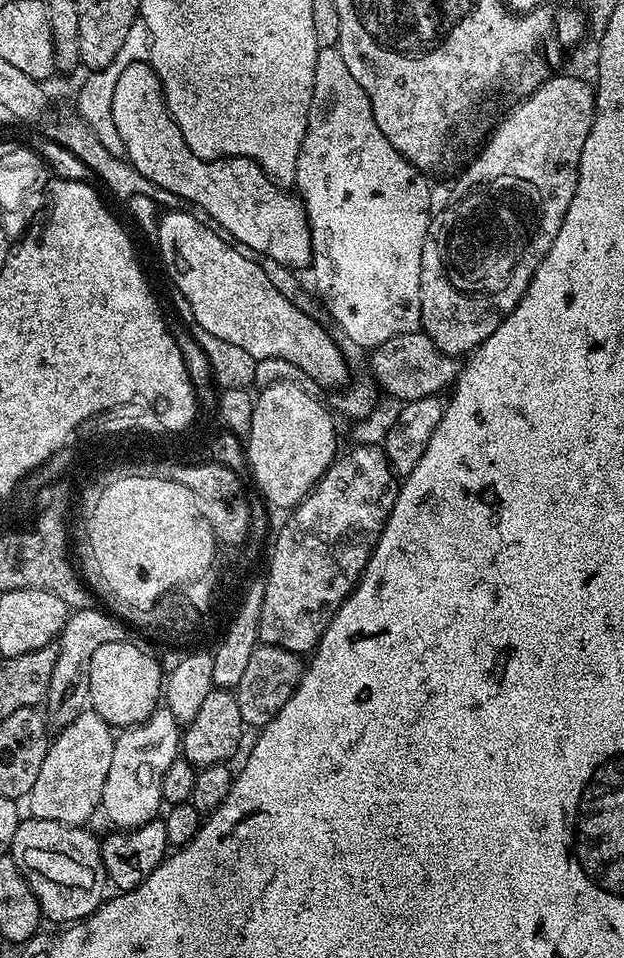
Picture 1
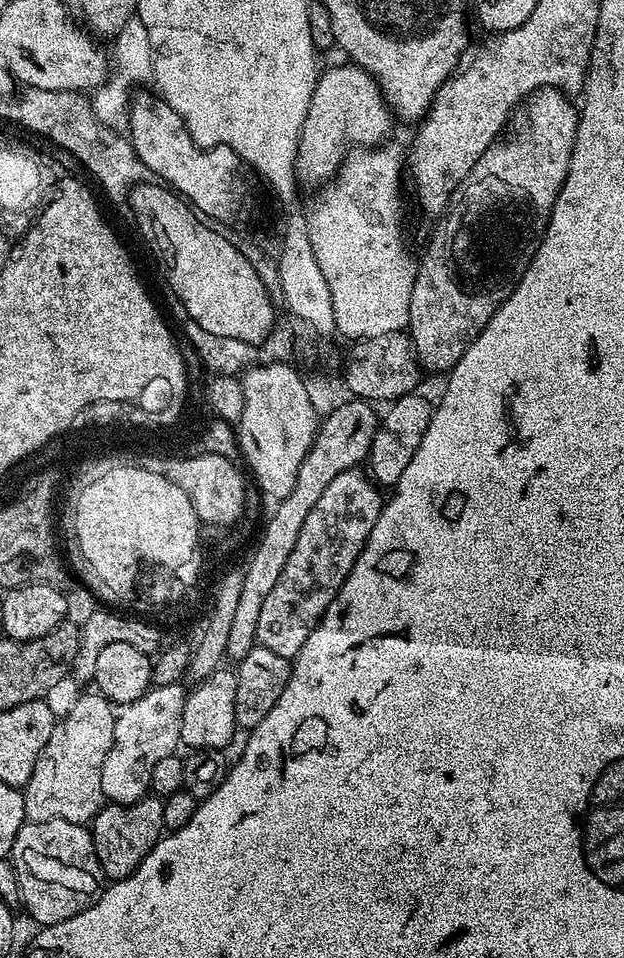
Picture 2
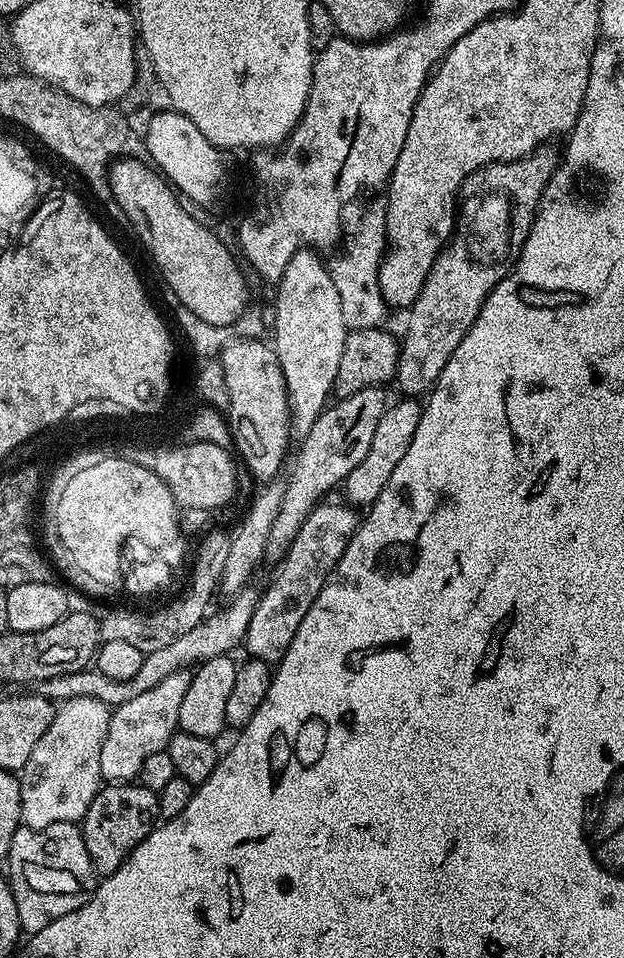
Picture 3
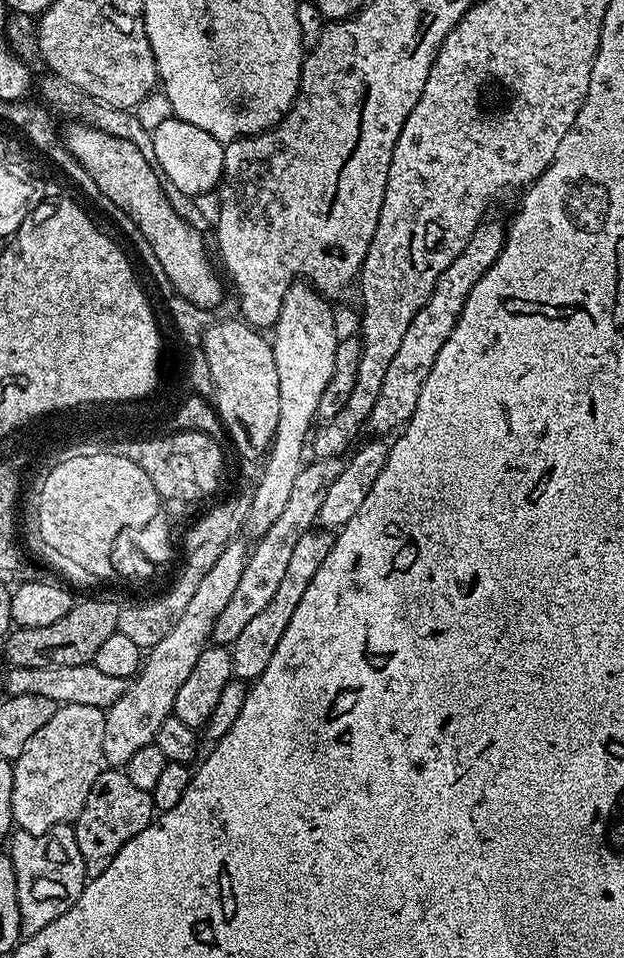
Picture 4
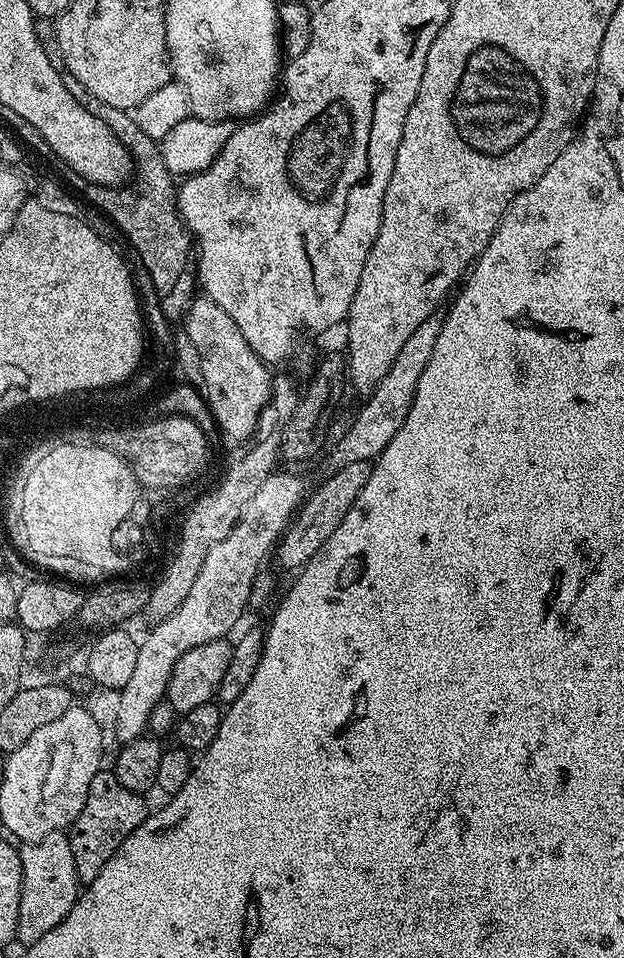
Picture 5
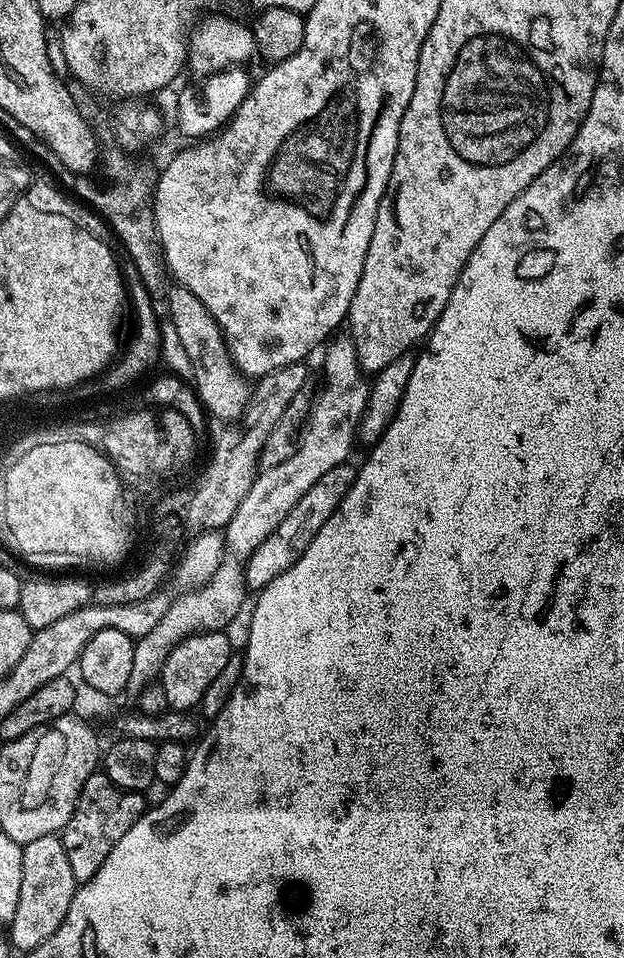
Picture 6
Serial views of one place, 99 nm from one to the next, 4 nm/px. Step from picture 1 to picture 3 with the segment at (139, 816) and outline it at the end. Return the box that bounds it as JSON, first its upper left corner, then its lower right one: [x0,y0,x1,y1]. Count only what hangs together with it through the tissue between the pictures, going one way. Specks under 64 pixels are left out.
[102,668,192,781]

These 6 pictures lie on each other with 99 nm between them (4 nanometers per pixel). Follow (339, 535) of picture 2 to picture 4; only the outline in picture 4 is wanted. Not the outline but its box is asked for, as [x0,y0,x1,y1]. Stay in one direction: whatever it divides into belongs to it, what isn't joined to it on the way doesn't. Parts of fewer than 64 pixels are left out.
[230,530,333,682]

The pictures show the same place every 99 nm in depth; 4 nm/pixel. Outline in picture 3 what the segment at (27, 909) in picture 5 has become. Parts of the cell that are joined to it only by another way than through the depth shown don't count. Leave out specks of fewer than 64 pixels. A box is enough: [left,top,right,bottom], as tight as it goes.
[7,822,98,889]

